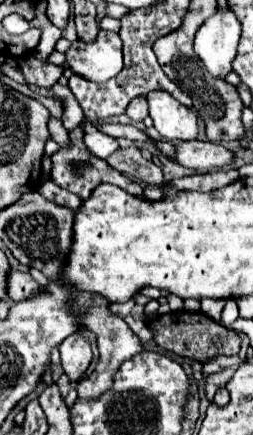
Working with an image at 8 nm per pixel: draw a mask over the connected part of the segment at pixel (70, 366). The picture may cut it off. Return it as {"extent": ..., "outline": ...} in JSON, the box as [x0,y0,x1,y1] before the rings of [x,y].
{"extent":[59,333,93,381],"outline":[[[73,333],[61,343],[59,351],[61,351],[61,365],[63,365],[65,375],[71,381],[81,379],[93,357],[91,343],[87,341],[87,337],[83,333]]]}

